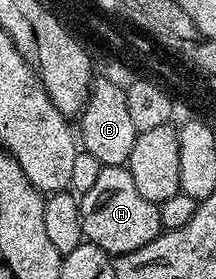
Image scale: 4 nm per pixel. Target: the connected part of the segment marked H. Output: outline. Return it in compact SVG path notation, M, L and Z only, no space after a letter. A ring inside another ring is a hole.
M103 166L100 176L93 182L92 188L88 188L88 192L84 192L80 196L78 207L80 208L83 239L96 244L111 256L136 252L140 248L144 248L144 244L156 240L156 236L163 231L158 206L144 200L144 196L140 196L140 192L136 192L136 184L126 166Z

